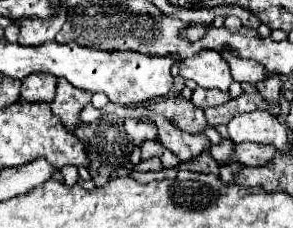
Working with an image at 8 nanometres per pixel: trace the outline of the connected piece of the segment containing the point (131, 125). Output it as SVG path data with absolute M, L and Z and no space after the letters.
M127 119L125 121L125 131L127 135L131 135L131 139L135 141L137 147L141 147L145 141L159 141L157 137L157 129L153 123L141 123L135 119Z

